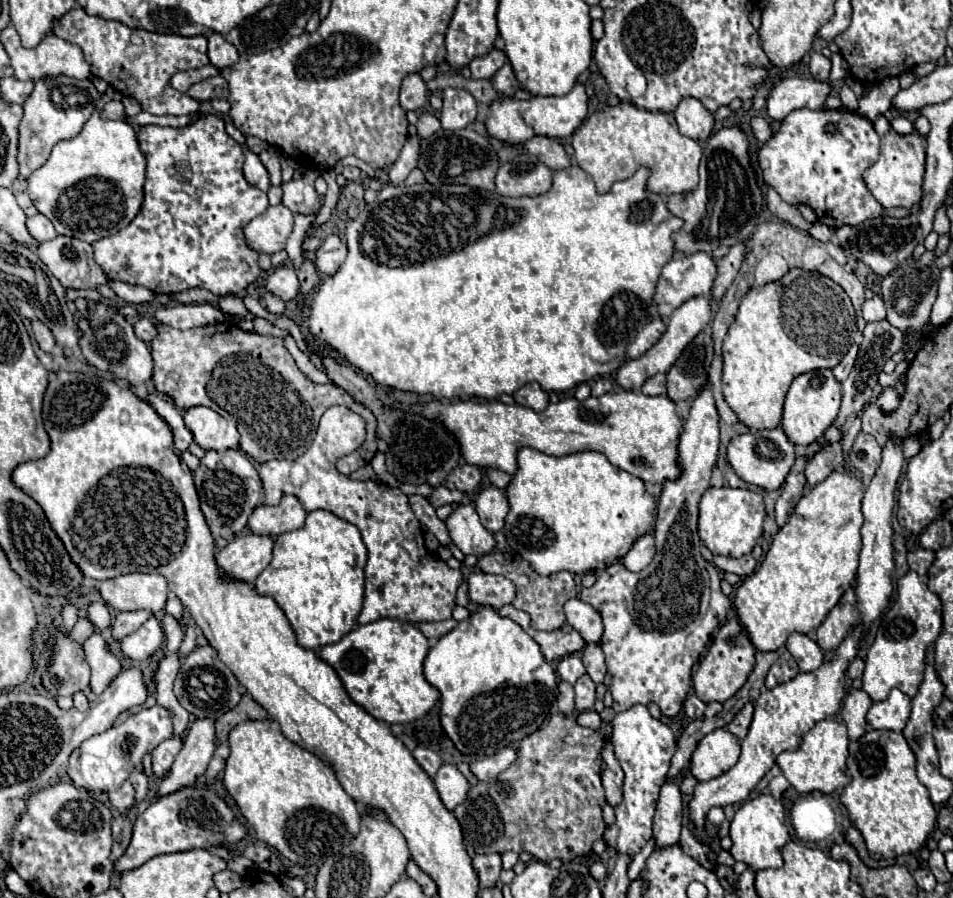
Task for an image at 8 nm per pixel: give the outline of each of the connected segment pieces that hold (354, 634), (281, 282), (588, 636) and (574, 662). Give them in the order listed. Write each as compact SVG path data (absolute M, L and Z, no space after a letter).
M385 618L371 624L359 624L339 642L321 648L321 658L333 666L349 698L373 718L387 724L409 724L425 716L439 692L423 676L423 660L429 652L429 640L409 622Z
M287 266L275 268L265 282L265 292L271 292L285 302L295 298L299 292L299 280L297 280L295 268L287 268Z
M573 598L565 604L567 624L571 624L585 642L599 642L603 636L603 622L595 608L585 604L579 598Z
M563 656L557 664L557 674L561 680L575 684L577 678L581 678L585 674L585 666L579 656Z

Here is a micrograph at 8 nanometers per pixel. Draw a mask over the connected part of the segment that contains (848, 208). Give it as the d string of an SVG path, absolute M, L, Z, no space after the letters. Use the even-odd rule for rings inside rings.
M825 108L791 112L781 122L781 128L757 150L757 162L765 184L777 190L777 194L793 206L811 206L819 222L829 228L839 228L841 224L857 226L867 218L883 214L881 204L873 200L863 182L863 172L877 162L877 156L879 136L871 122L857 112ZM827 122L835 122L841 130L837 134L827 134Z

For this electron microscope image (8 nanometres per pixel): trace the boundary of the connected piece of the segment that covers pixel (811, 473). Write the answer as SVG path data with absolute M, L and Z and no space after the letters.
M835 442L835 444L829 444L825 446L821 452L817 452L807 468L805 468L805 476L807 476L807 482L811 486L823 482L831 472L835 472L839 466L843 464L843 448L841 448L841 442Z

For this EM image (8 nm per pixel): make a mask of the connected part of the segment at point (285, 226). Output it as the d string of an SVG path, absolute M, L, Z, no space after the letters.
M283 204L269 206L263 214L253 218L245 226L245 238L249 248L265 254L275 254L285 248L285 242L293 230L293 212Z

